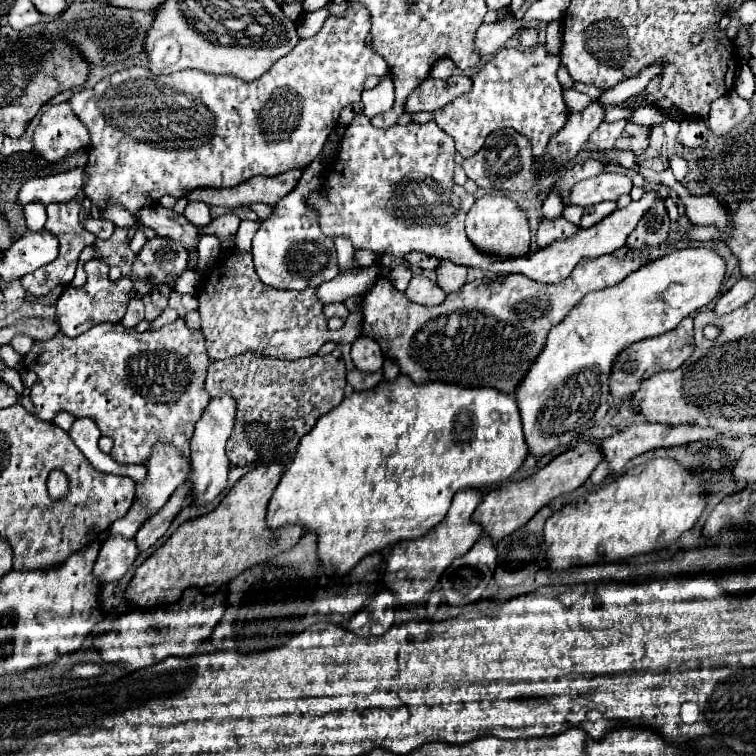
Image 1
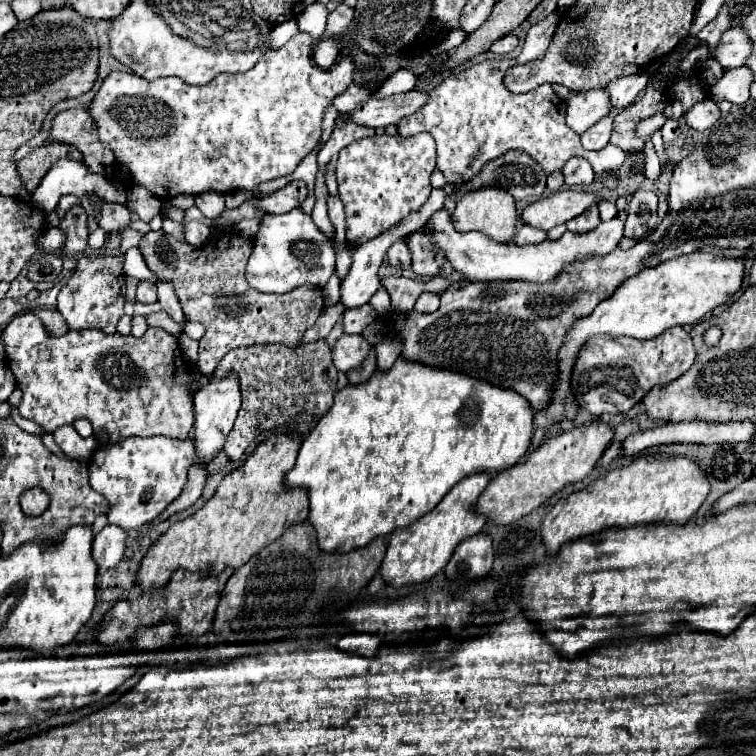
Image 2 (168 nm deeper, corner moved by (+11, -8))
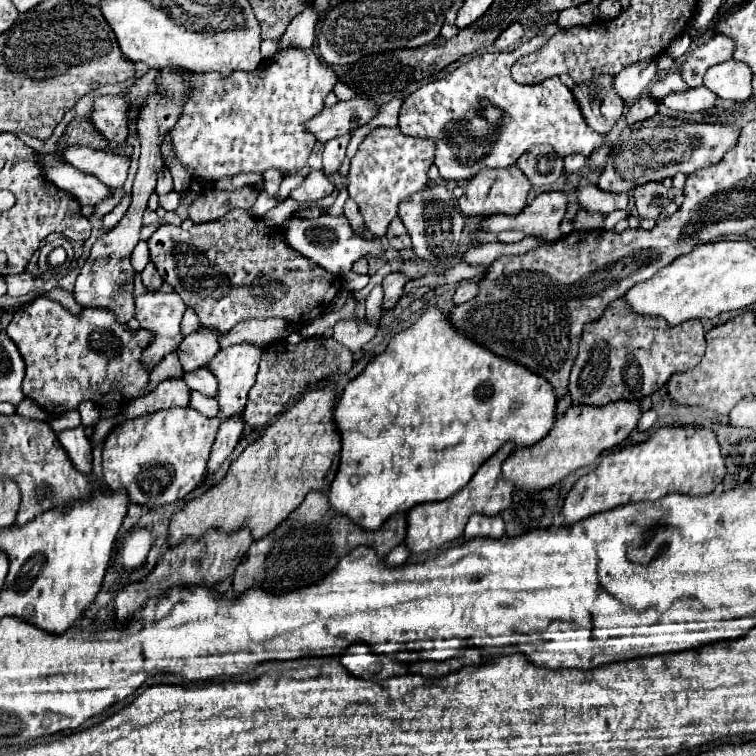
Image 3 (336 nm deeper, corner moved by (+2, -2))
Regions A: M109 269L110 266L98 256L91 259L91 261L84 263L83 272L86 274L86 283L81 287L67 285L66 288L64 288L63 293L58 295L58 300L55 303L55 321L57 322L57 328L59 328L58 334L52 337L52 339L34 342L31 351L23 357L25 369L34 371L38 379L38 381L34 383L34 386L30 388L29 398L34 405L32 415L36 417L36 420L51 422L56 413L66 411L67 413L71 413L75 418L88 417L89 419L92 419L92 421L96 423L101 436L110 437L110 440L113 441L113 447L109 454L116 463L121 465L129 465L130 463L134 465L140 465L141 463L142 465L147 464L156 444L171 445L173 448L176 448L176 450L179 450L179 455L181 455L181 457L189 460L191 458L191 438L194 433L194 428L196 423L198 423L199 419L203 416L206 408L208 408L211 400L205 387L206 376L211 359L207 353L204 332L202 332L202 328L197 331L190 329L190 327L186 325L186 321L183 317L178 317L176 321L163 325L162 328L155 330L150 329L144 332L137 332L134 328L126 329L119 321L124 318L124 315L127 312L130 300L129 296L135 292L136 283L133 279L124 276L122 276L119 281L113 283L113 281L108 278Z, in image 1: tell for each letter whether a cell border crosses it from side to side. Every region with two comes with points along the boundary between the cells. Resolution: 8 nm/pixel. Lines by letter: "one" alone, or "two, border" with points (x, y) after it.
A: two, border (118, 322), (94, 324), (86, 332), (77, 336), (67, 336), (62, 332), (58, 332)

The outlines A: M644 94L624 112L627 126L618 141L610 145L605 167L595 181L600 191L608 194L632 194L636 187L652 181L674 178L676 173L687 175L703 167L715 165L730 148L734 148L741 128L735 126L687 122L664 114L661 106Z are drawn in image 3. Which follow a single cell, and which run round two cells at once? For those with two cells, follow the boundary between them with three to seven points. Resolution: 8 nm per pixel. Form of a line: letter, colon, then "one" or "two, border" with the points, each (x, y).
A: two, border (660, 111), (649, 118), (627, 126)

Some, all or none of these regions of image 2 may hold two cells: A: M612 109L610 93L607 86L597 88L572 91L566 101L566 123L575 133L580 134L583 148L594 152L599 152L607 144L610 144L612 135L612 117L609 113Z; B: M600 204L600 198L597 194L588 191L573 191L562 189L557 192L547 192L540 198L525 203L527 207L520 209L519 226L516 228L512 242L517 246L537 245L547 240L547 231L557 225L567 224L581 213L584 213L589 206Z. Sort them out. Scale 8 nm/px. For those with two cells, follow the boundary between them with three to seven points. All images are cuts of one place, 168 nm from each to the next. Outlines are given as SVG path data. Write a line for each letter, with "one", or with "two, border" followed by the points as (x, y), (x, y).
A: two, border (608, 116), (601, 117), (580, 134)
B: two, border (519, 223), (539, 228), (545, 232)

